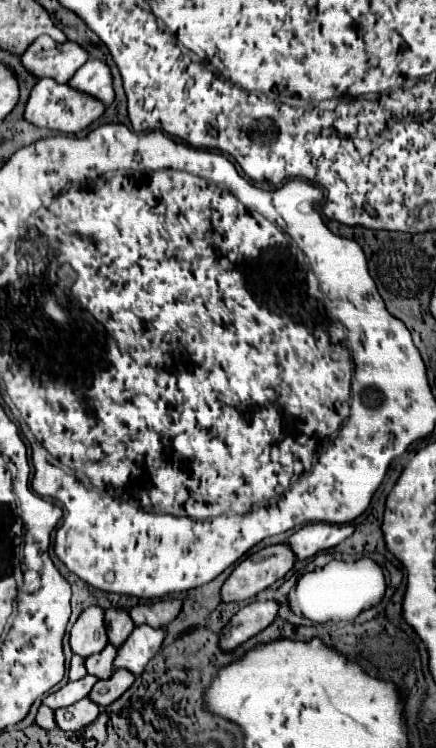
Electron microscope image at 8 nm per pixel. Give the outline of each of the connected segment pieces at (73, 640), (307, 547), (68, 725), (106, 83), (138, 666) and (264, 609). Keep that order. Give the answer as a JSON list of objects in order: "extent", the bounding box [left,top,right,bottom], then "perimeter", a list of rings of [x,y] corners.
[{"extent":[70,606,108,658],"perimeter":[[[100,606],[86,608],[70,630],[70,646],[74,654],[82,654],[84,658],[96,654],[108,644],[104,610]]]},{"extent":[286,524,354,560],"perimeter":[[[308,524],[296,534],[292,534],[286,544],[292,546],[298,560],[306,560],[316,556],[318,552],[330,550],[344,542],[348,536],[354,534],[354,526],[330,526],[330,524]]]},{"extent":[56,698,100,732],"perimeter":[[[82,698],[80,702],[74,702],[74,706],[64,706],[62,710],[56,710],[56,724],[64,732],[78,732],[94,722],[98,714],[100,706],[90,702],[90,698]]]},{"extent":[68,58,114,106],"perimeter":[[[94,58],[88,60],[68,82],[70,86],[74,86],[76,90],[88,92],[96,98],[100,98],[106,106],[110,106],[114,102],[114,88],[112,88],[112,74],[106,62]]]},{"extent":[114,624,166,676],"perimeter":[[[146,624],[136,626],[128,640],[118,648],[114,668],[126,668],[136,676],[142,674],[150,658],[154,658],[154,654],[160,652],[164,638],[166,638],[164,628],[152,628]]]},{"extent":[220,600,280,650],"perimeter":[[[264,600],[264,602],[252,602],[238,610],[232,620],[226,624],[226,628],[220,634],[220,646],[224,650],[232,650],[238,644],[246,642],[248,638],[262,632],[266,626],[272,624],[280,610],[280,604],[276,600]]]}]

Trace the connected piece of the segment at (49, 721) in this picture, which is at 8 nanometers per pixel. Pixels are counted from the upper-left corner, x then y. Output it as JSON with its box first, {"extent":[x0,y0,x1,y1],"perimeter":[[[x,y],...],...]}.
{"extent":[36,706,54,728],"perimeter":[[[40,706],[38,716],[36,716],[36,724],[42,728],[54,728],[54,710],[50,710],[48,706]]]}

